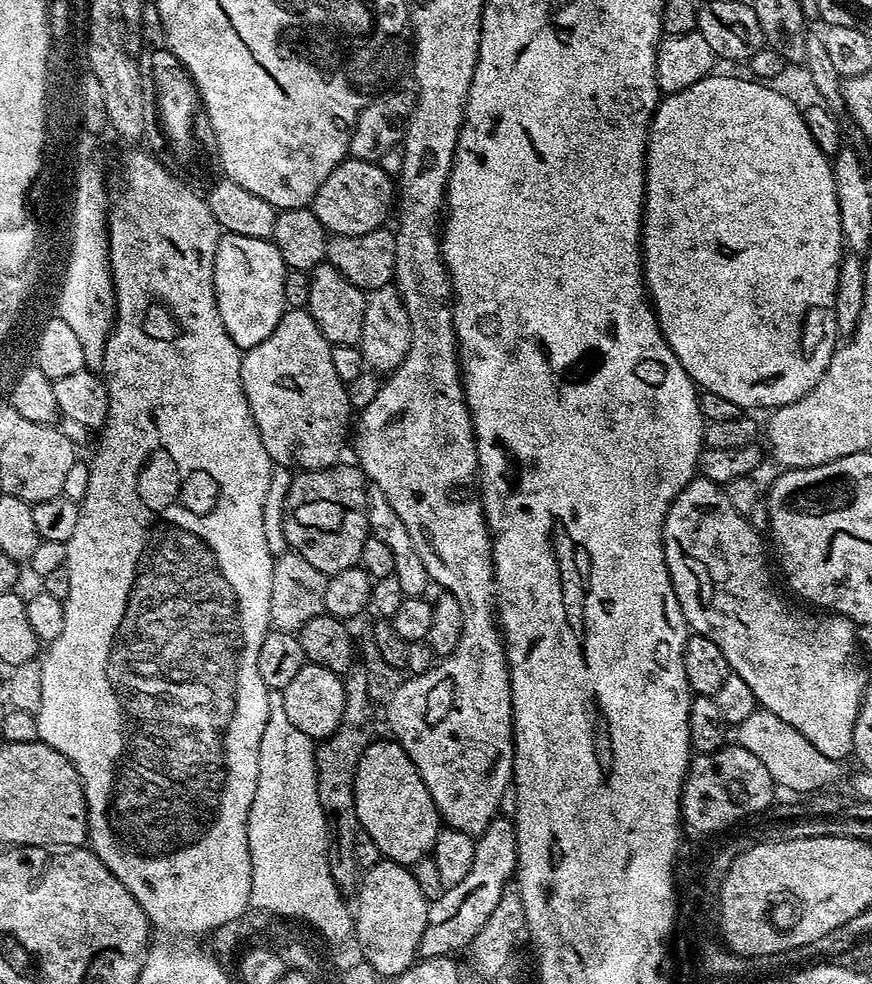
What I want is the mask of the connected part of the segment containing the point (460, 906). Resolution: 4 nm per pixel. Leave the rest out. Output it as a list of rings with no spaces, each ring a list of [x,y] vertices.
[[[494,819],[484,832],[475,837],[475,842],[474,866],[470,866],[470,874],[466,874],[458,886],[443,889],[439,893],[441,896],[428,905],[428,921],[426,930],[422,930],[420,943],[421,957],[452,956],[460,951],[463,953],[493,913],[498,900],[513,883],[518,854],[515,823],[511,819]]]

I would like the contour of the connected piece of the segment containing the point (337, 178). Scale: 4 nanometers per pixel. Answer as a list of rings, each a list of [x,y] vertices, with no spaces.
[[[345,158],[328,175],[326,182],[322,182],[310,207],[325,232],[333,236],[370,234],[370,230],[383,228],[389,223],[394,208],[393,177],[382,170],[379,163]]]

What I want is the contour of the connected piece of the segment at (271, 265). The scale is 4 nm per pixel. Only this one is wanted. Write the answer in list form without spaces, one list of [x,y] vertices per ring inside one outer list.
[[[224,232],[214,254],[214,290],[218,314],[226,334],[242,350],[258,346],[278,326],[283,318],[284,273],[286,265],[282,254],[271,240],[246,238],[246,234]]]

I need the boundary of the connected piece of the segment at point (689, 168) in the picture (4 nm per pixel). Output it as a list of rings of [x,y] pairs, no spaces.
[[[713,74],[713,75],[711,75],[711,76],[708,76],[708,77],[706,77],[706,78],[705,78],[705,80],[699,80],[699,81],[698,81],[698,82],[694,82],[694,86],[693,86],[693,87],[692,87],[692,89],[691,89],[691,88],[687,88],[687,89],[686,89],[686,90],[682,90],[682,91],[681,91],[681,92],[670,92],[670,93],[667,93],[667,95],[665,95],[665,96],[664,96],[664,97],[663,97],[663,99],[661,99],[661,101],[660,101],[660,103],[659,103],[659,104],[657,104],[657,106],[656,106],[656,112],[655,112],[655,114],[653,114],[653,116],[652,116],[652,124],[651,124],[651,125],[650,125],[650,126],[649,126],[649,128],[648,128],[648,151],[647,151],[647,152],[645,152],[645,153],[644,153],[644,166],[645,166],[645,170],[644,170],[644,219],[643,219],[643,221],[642,221],[642,259],[643,259],[643,261],[644,261],[644,283],[645,283],[645,285],[646,285],[646,292],[647,292],[647,295],[648,295],[648,296],[649,296],[649,297],[650,297],[650,303],[651,303],[651,305],[652,305],[652,307],[653,307],[653,309],[654,309],[654,311],[655,311],[655,313],[656,313],[656,320],[657,320],[657,322],[659,322],[659,324],[660,324],[660,329],[662,329],[662,331],[664,331],[664,333],[666,333],[666,335],[667,335],[667,337],[668,337],[668,345],[669,345],[669,346],[670,346],[670,347],[672,347],[672,348],[675,348],[675,350],[676,350],[676,357],[677,357],[677,358],[678,358],[678,362],[682,362],[682,363],[683,363],[683,364],[684,364],[684,369],[685,369],[685,370],[686,370],[686,374],[687,374],[687,375],[688,375],[688,376],[689,376],[689,377],[690,377],[690,378],[691,378],[691,379],[692,379],[692,381],[693,381],[693,383],[694,383],[694,384],[696,384],[696,385],[698,385],[698,386],[699,386],[699,387],[700,387],[700,388],[701,388],[701,389],[703,389],[703,391],[705,391],[705,392],[714,392],[714,393],[716,393],[716,394],[719,394],[719,396],[720,396],[720,397],[722,397],[722,398],[730,398],[730,402],[734,402],[734,403],[735,403],[735,404],[736,404],[736,405],[738,405],[738,406],[739,406],[739,408],[741,408],[741,409],[742,409],[742,410],[752,410],[752,409],[748,409],[748,408],[768,408],[768,409],[767,409],[767,410],[775,410],[775,409],[777,409],[777,408],[781,408],[781,407],[782,407],[782,406],[786,406],[786,405],[787,405],[787,404],[789,404],[789,403],[790,403],[790,402],[798,402],[798,398],[802,398],[802,397],[803,397],[803,396],[805,396],[805,395],[806,395],[806,393],[807,393],[807,392],[808,392],[808,391],[810,391],[810,389],[812,389],[812,387],[813,387],[813,386],[815,386],[815,385],[816,385],[816,383],[817,383],[817,382],[819,382],[819,381],[820,381],[820,379],[821,379],[821,378],[822,378],[822,374],[823,374],[823,373],[824,373],[824,371],[825,371],[825,370],[826,370],[826,366],[830,366],[830,358],[831,358],[831,357],[832,357],[832,356],[833,356],[833,355],[834,355],[834,354],[835,354],[835,353],[836,353],[836,350],[837,350],[837,347],[838,347],[838,333],[837,333],[837,331],[836,331],[836,315],[835,315],[835,314],[834,314],[834,298],[835,298],[835,297],[836,297],[836,291],[837,291],[837,290],[838,290],[838,270],[839,270],[839,269],[840,269],[840,262],[841,262],[841,260],[843,260],[843,259],[844,259],[844,257],[845,257],[845,255],[846,255],[846,245],[845,245],[845,243],[844,243],[844,235],[843,235],[843,234],[842,234],[842,222],[841,222],[841,221],[840,221],[840,219],[839,219],[839,218],[838,218],[838,194],[837,194],[837,193],[836,193],[836,191],[835,191],[835,190],[834,190],[834,174],[833,174],[833,173],[832,173],[832,160],[831,160],[831,159],[830,159],[830,156],[827,156],[827,154],[826,154],[826,153],[824,153],[824,152],[823,152],[823,150],[822,150],[822,149],[820,149],[820,144],[821,144],[821,141],[820,141],[820,140],[819,140],[819,139],[816,139],[816,138],[814,138],[814,137],[812,137],[812,136],[811,136],[811,134],[810,134],[810,130],[808,130],[808,129],[807,129],[807,124],[806,124],[806,122],[805,122],[805,121],[804,121],[804,114],[803,114],[803,111],[801,111],[801,109],[800,109],[800,108],[799,108],[799,107],[798,107],[798,108],[797,108],[797,109],[796,109],[796,104],[795,104],[795,102],[794,102],[794,101],[792,101],[792,100],[791,100],[791,98],[790,98],[790,97],[788,97],[788,96],[783,96],[783,94],[782,94],[782,93],[780,93],[780,92],[775,92],[775,90],[774,90],[774,89],[772,89],[772,88],[774,88],[774,87],[772,87],[772,86],[769,86],[769,85],[768,85],[768,84],[767,84],[767,83],[764,83],[764,82],[757,82],[757,81],[756,81],[756,80],[755,80],[755,79],[752,79],[752,78],[747,78],[747,79],[748,79],[748,80],[739,80],[739,78],[738,78],[738,77],[736,77],[736,76],[719,76],[719,74]]]

